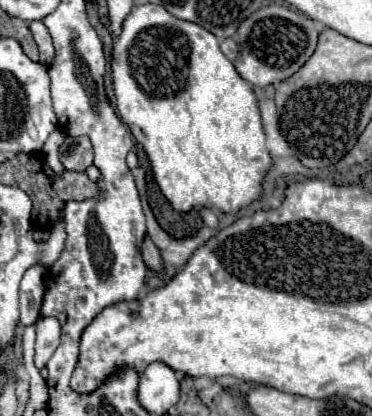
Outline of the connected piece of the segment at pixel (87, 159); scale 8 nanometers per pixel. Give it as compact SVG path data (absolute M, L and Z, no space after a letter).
M87 135L69 137L59 147L59 159L67 171L87 171L93 165L93 145Z

